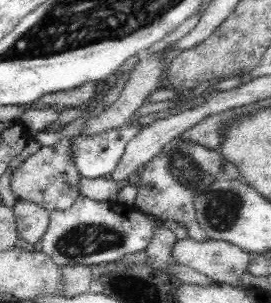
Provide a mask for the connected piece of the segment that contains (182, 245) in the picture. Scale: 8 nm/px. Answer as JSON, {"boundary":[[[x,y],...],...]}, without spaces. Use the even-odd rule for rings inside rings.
{"boundary":[[[190,236],[178,237],[171,247],[175,263],[207,275],[212,282],[240,287],[242,274],[255,255],[226,240],[198,241]]]}

